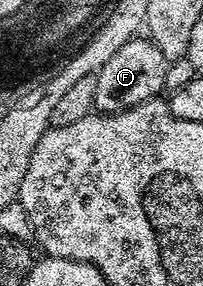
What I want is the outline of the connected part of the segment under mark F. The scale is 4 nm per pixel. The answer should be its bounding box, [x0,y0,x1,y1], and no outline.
[94,38,168,114]

